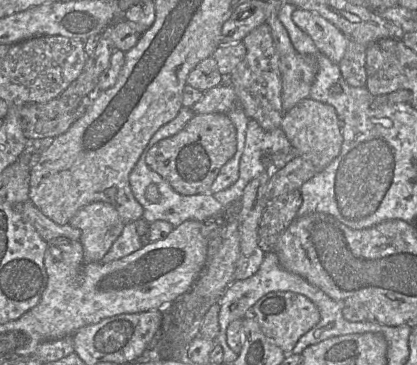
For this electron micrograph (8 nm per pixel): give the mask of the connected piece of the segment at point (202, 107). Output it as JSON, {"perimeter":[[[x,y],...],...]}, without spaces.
{"perimeter":[[[222,83],[204,92],[202,99],[195,103],[191,109],[195,115],[206,113],[227,114],[238,106],[239,100],[233,86],[229,83]]]}

